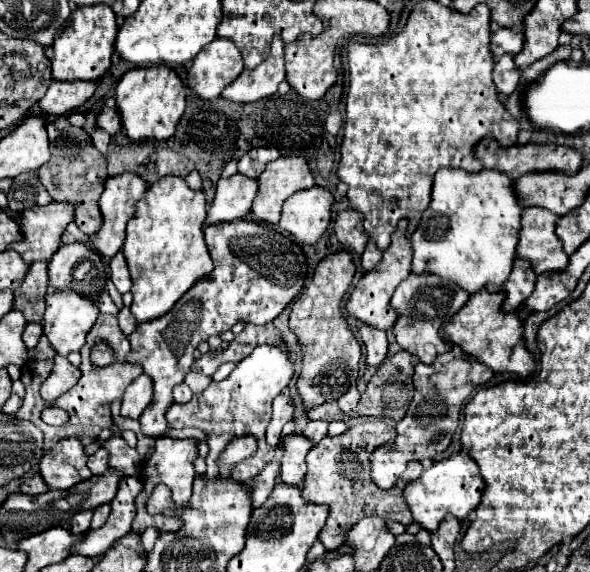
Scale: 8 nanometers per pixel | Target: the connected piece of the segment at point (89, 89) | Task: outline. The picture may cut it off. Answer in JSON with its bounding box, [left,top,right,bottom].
[39,82,97,116]

